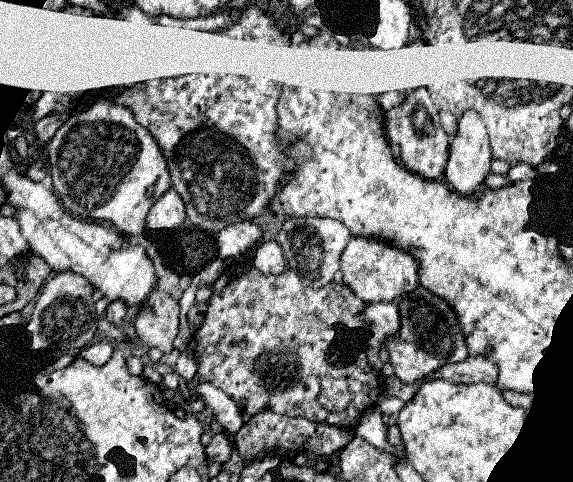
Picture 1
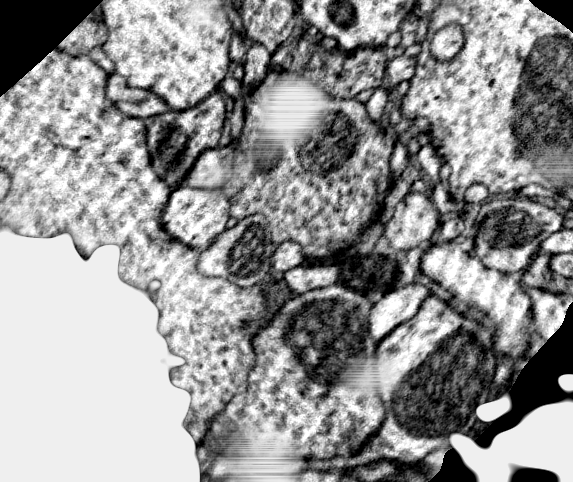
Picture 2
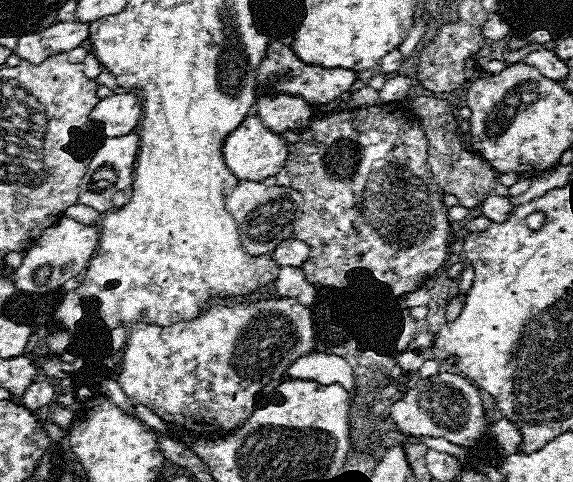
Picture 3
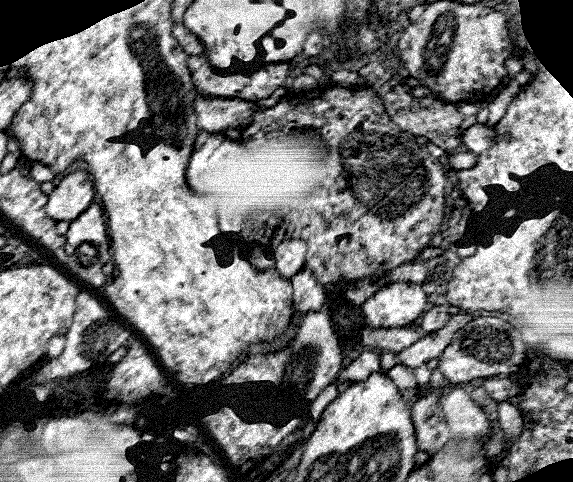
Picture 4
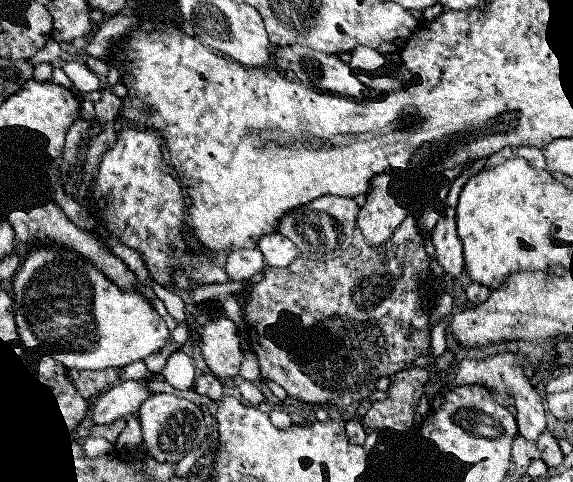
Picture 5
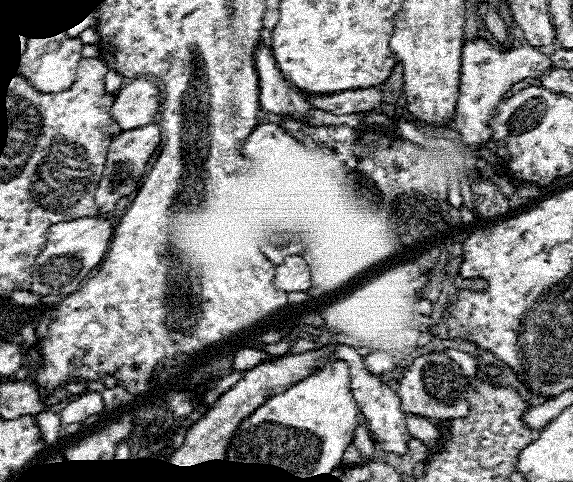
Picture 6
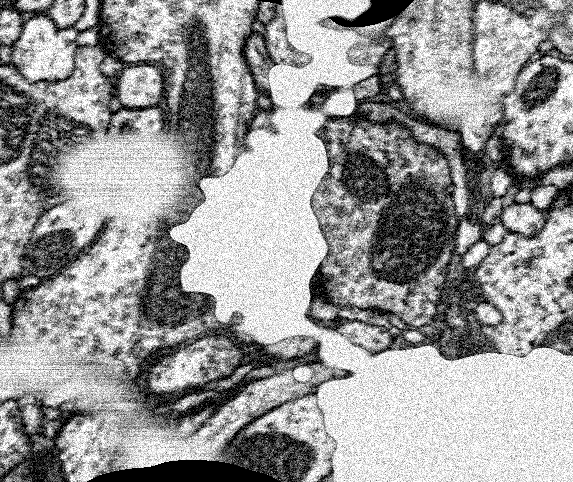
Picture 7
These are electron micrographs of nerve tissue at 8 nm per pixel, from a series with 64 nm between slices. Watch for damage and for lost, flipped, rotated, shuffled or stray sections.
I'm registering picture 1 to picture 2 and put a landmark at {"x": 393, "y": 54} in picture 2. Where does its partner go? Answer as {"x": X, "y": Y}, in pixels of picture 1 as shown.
{"x": 229, "y": 466}

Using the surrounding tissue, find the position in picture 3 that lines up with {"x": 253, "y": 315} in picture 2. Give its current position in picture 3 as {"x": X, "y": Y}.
{"x": 228, "y": 281}

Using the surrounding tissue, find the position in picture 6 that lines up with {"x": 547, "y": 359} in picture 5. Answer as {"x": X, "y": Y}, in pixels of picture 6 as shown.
{"x": 484, "y": 29}

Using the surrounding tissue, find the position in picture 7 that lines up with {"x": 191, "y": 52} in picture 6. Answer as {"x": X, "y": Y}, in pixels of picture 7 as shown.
{"x": 192, "y": 45}

